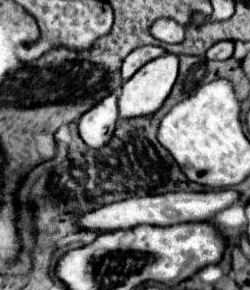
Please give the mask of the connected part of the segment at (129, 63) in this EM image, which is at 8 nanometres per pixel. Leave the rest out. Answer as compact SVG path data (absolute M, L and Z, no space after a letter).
M157 45L135 49L133 53L129 53L125 57L123 67L121 67L121 73L123 75L135 75L135 71L139 71L139 67L143 67L145 63L149 63L149 61L161 57L161 55L167 55L167 51L163 47L157 47Z

